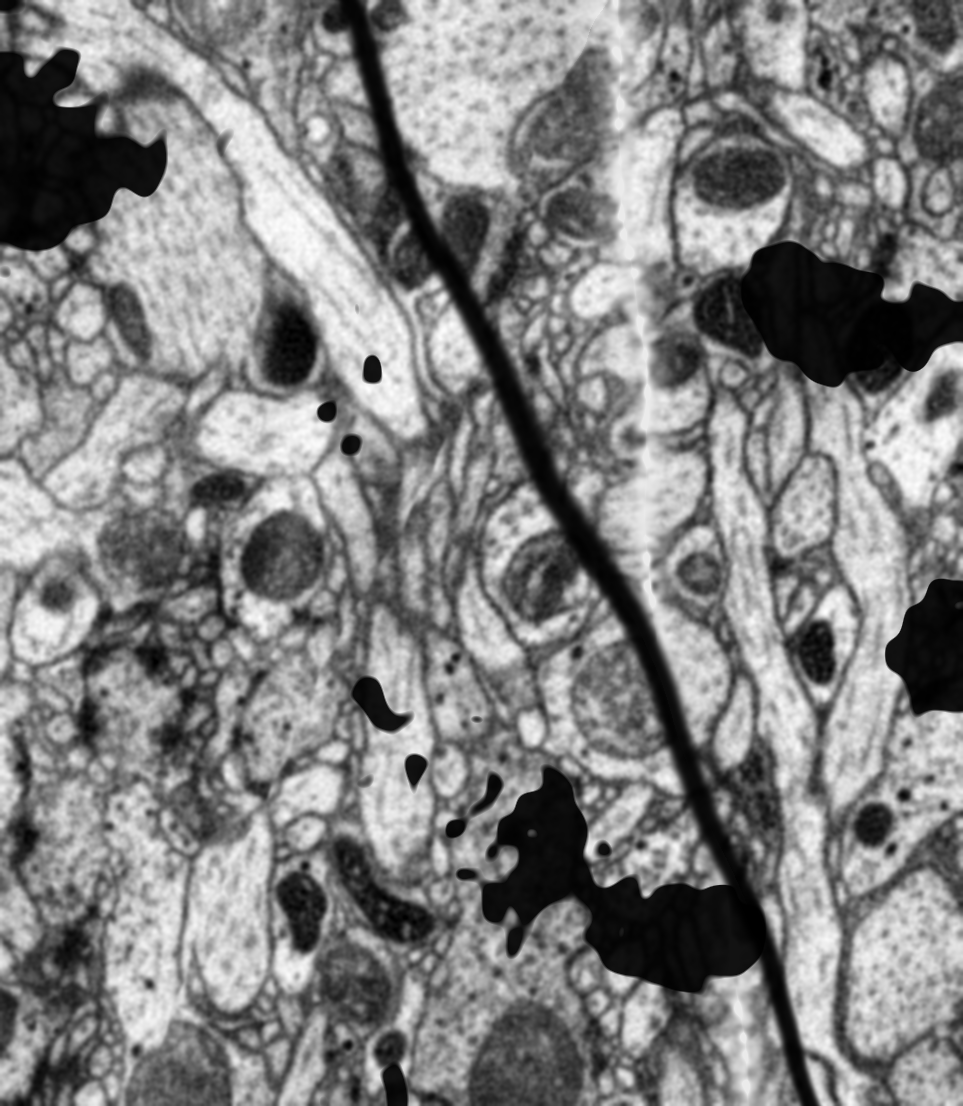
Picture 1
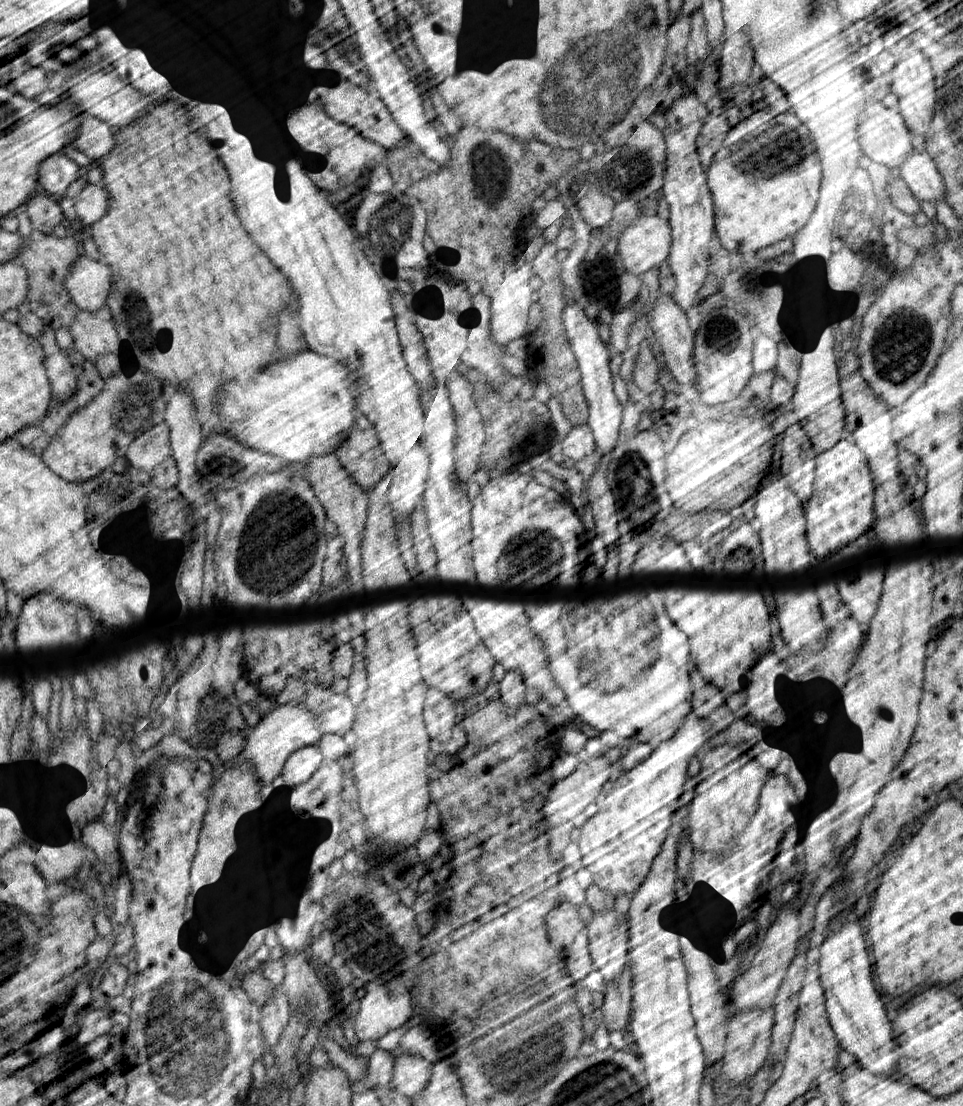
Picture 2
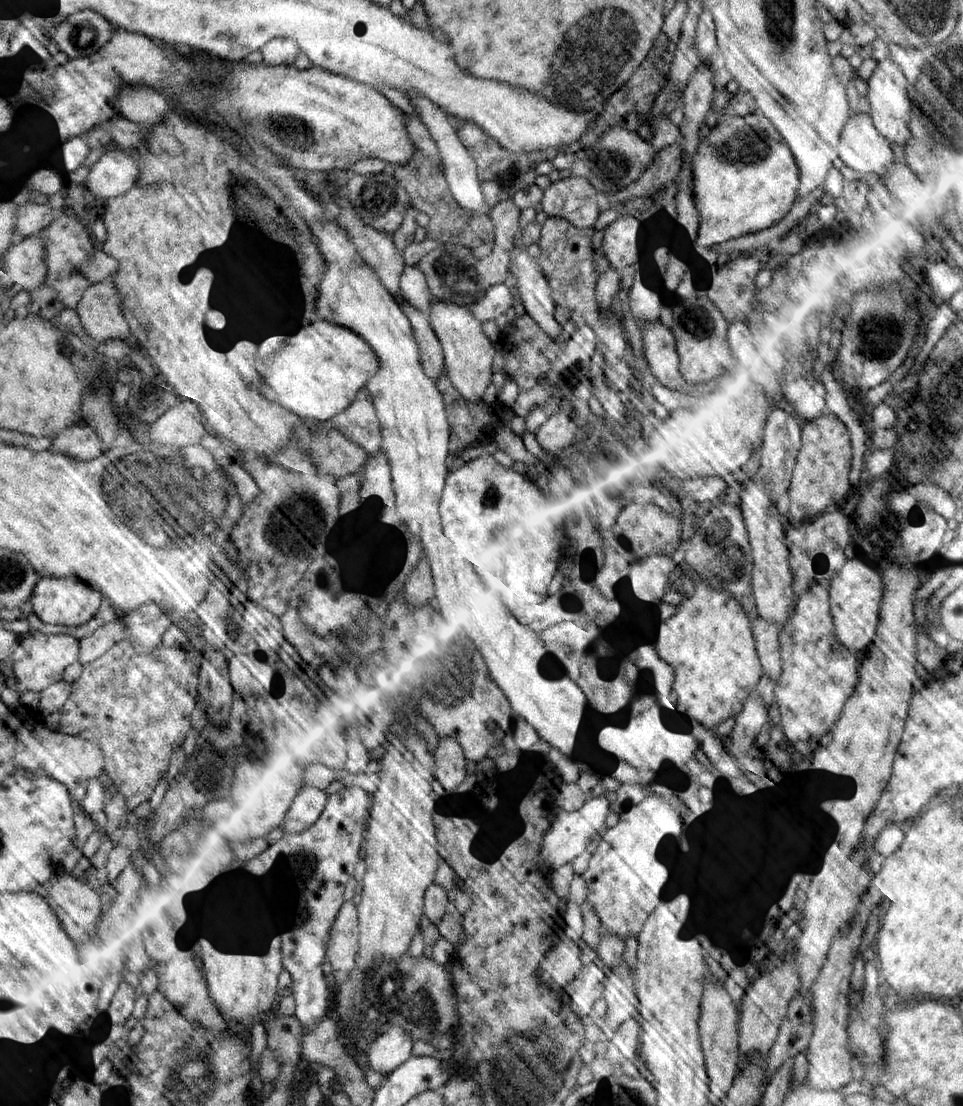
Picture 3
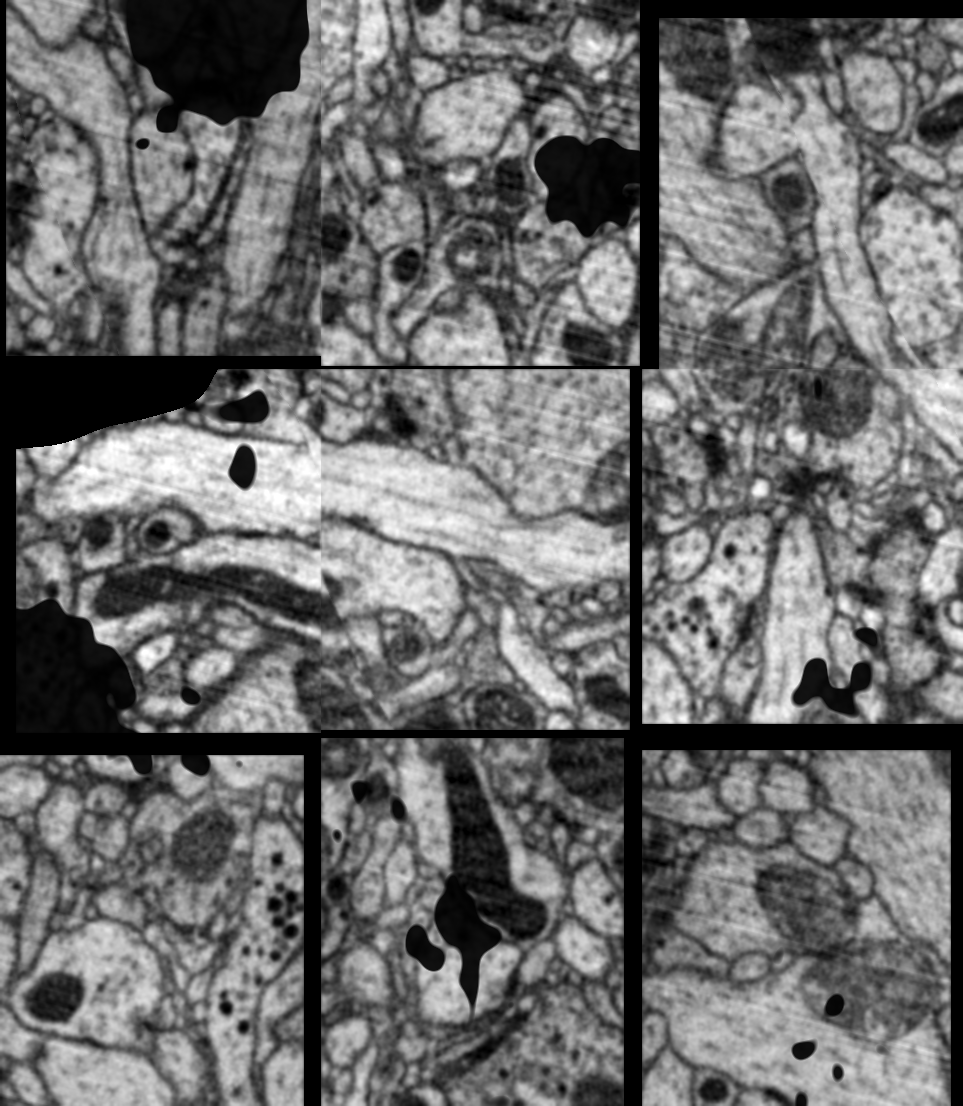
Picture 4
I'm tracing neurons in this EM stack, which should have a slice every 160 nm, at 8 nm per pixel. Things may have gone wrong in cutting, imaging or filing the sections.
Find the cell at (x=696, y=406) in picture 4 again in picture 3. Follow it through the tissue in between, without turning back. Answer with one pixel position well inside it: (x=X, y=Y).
(x=266, y=627)

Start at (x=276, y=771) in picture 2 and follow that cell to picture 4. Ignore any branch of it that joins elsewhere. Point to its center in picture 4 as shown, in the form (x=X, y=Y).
(x=285, y=996)

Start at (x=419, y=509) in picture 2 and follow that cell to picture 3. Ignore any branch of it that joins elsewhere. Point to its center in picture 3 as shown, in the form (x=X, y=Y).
(x=419, y=589)

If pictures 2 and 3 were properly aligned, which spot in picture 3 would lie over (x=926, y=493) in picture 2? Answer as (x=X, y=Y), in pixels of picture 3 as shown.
(x=906, y=463)

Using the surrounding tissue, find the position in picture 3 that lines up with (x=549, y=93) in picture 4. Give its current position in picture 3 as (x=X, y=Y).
(x=822, y=409)

